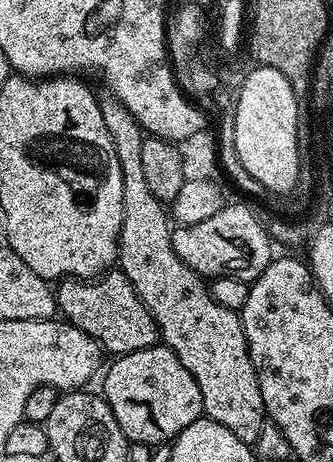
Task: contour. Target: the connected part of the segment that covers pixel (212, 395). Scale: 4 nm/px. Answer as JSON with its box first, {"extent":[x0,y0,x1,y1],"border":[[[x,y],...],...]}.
{"extent":[100,95,267,442],"border":[[[105,95],[100,102],[103,123],[107,123],[111,143],[115,143],[115,155],[119,155],[119,171],[123,171],[123,223],[117,240],[116,264],[135,287],[147,311],[151,311],[160,340],[175,351],[179,363],[183,363],[183,367],[191,371],[195,383],[199,383],[204,416],[215,423],[223,423],[231,435],[256,442],[267,418],[257,372],[249,358],[241,314],[219,304],[199,274],[175,255],[173,229],[166,206],[151,195],[143,172],[145,137],[141,124],[116,97]]]}

